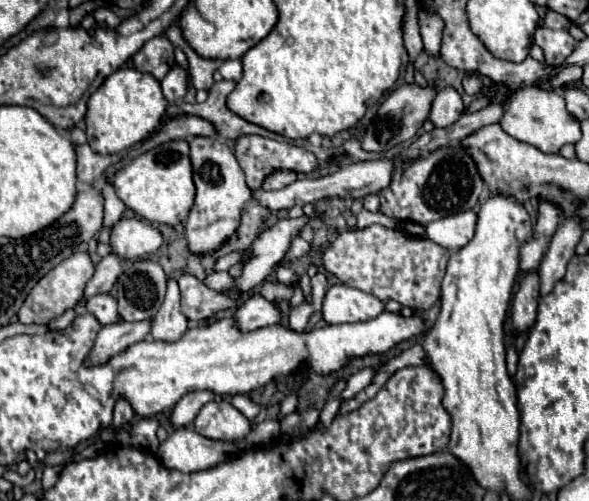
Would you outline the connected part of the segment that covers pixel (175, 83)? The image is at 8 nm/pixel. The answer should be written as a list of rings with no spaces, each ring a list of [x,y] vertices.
[[[172,67],[168,71],[168,75],[162,79],[162,93],[166,97],[168,103],[176,103],[178,99],[182,99],[186,95],[186,89],[188,89],[188,83],[186,83],[186,71],[180,69],[180,67]]]

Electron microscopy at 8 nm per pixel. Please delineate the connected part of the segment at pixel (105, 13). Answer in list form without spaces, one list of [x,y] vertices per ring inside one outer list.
[[[98,9],[98,11],[94,13],[94,19],[96,19],[98,23],[106,23],[110,29],[114,29],[114,27],[120,25],[120,19],[118,19],[110,9]]]

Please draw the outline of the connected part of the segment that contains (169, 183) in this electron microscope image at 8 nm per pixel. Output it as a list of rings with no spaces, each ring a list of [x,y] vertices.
[[[186,141],[162,143],[138,157],[134,157],[126,167],[122,167],[114,177],[116,195],[124,201],[128,209],[136,215],[162,225],[176,225],[188,217],[194,203],[194,181],[190,165],[190,147]]]

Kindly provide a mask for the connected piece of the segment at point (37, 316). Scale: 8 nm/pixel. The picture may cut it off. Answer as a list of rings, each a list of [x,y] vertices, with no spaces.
[[[76,251],[72,257],[68,257],[60,265],[56,265],[50,273],[46,273],[34,285],[34,289],[28,293],[22,309],[18,311],[20,323],[24,323],[24,325],[32,325],[32,323],[48,325],[50,321],[58,319],[64,311],[74,309],[76,303],[78,303],[78,299],[82,299],[84,289],[86,289],[86,285],[88,285],[88,281],[90,281],[92,275],[94,275],[94,263],[92,263],[90,255]]]

